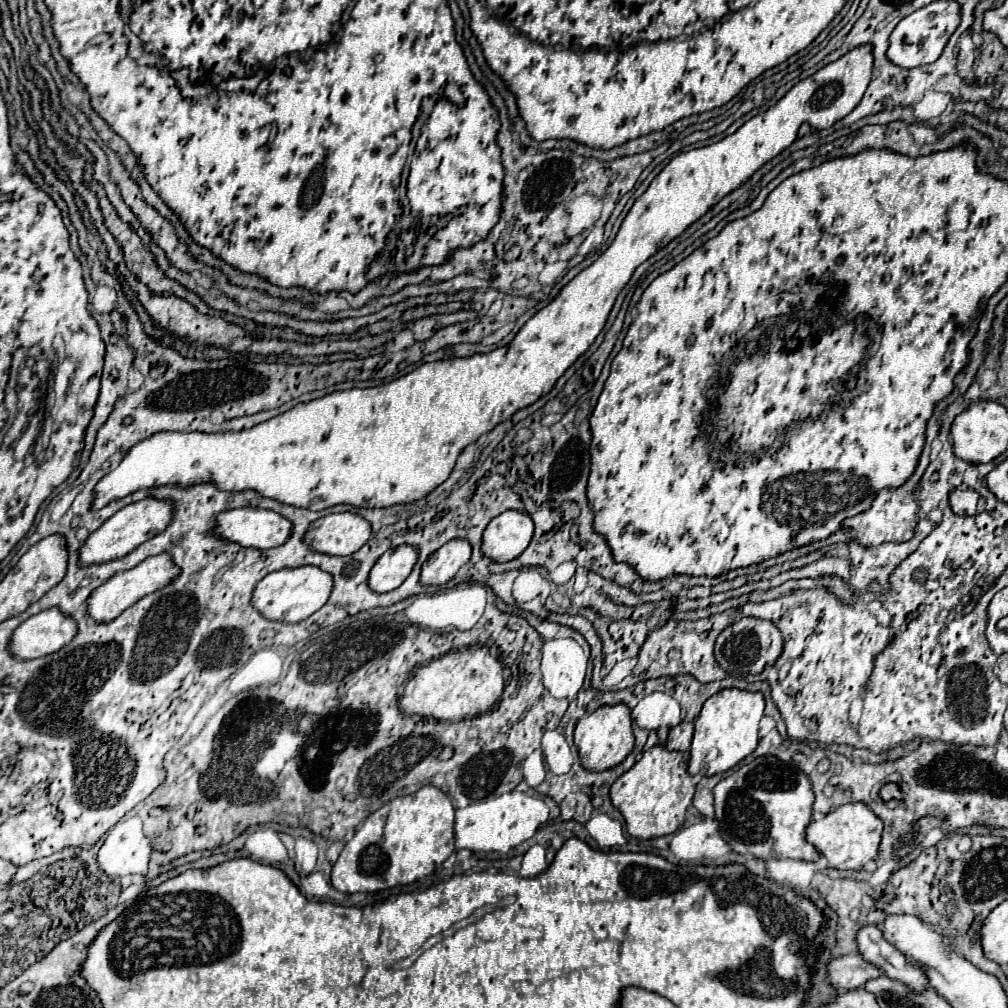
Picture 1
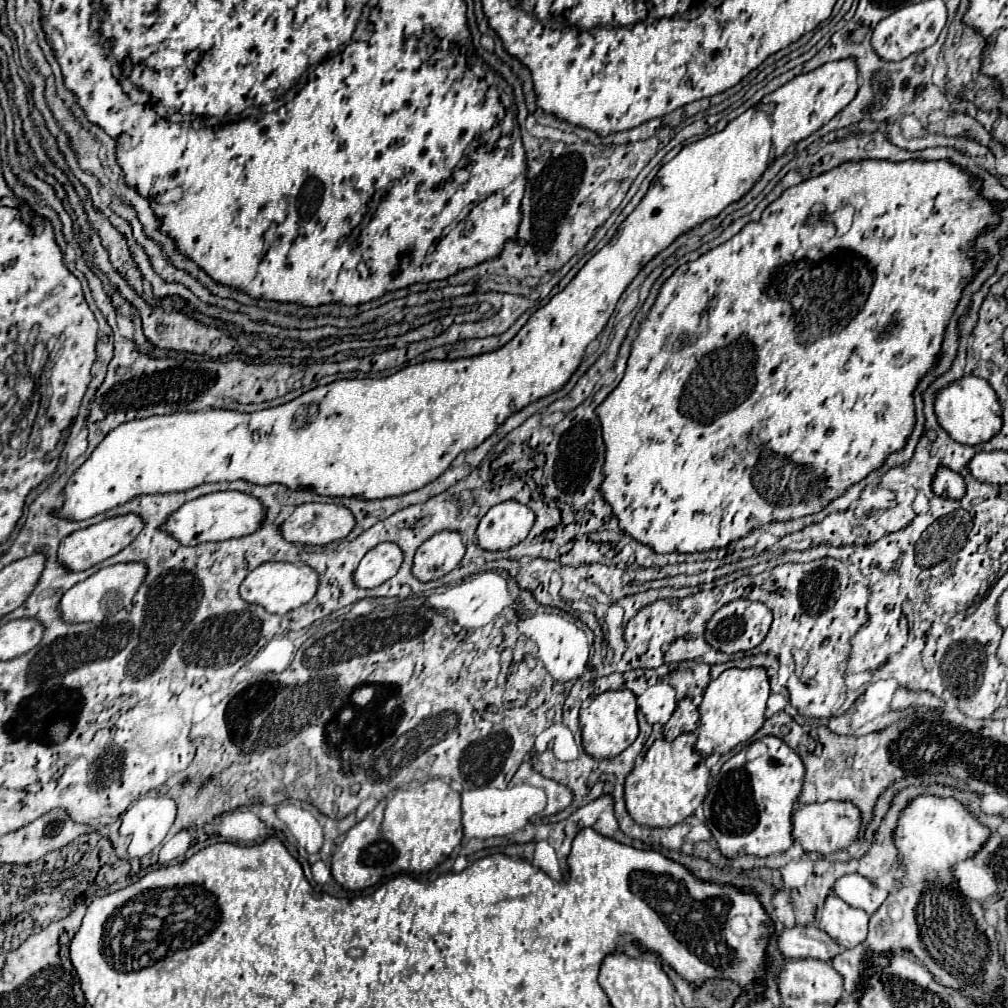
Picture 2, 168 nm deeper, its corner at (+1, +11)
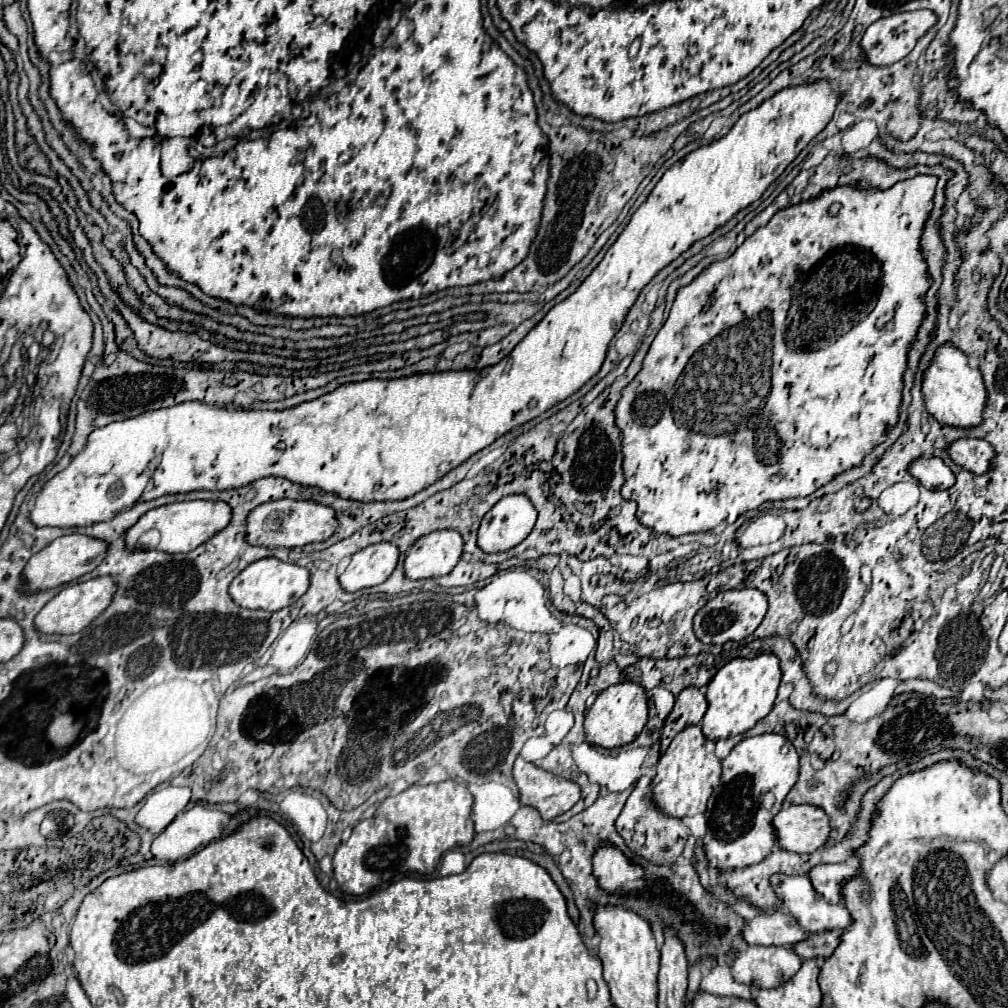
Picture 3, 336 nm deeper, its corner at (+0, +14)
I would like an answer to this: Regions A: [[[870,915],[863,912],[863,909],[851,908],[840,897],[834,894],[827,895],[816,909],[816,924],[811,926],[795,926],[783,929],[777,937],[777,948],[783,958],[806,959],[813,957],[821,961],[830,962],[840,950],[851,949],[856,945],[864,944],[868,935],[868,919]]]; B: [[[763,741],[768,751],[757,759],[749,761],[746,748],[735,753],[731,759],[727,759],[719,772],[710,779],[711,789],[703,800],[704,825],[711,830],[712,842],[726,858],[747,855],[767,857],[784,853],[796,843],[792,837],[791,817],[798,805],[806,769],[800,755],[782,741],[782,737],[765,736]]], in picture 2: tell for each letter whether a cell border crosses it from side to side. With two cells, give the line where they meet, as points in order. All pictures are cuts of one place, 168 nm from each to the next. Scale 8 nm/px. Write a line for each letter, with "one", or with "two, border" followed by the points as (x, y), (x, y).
A: two, border (815, 926), (826, 932), (840, 949)
B: one

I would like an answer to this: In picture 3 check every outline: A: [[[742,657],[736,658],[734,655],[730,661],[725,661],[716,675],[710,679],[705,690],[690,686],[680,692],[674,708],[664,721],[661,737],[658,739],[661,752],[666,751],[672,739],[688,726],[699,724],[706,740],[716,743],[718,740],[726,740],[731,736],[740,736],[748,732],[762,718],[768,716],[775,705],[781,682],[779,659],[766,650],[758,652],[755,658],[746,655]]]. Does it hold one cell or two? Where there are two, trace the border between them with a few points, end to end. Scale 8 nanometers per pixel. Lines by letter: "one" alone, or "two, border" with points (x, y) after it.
A: two, border (704, 690), (707, 707), (699, 723)

